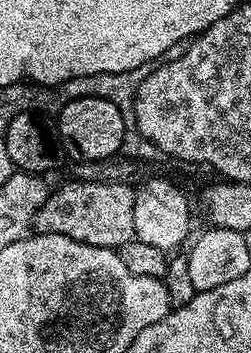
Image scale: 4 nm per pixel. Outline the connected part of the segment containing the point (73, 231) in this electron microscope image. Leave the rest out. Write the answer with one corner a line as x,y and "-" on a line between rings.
69,180
69,185
61,189
53,188
48,194
46,203
36,212
34,229
36,233
53,233
66,235
66,239
74,239
78,243
86,243
103,249
119,250
121,245
135,238
134,231
134,199
133,186
118,183
90,183
89,181

